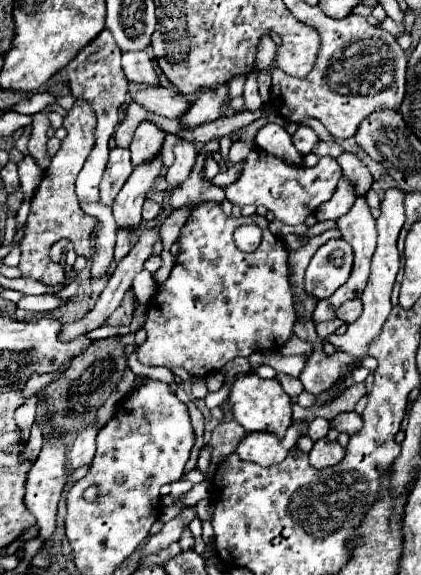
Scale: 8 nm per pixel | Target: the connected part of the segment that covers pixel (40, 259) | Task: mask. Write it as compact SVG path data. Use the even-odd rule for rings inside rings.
M77 99L73 103L73 109L67 113L63 127L69 131L67 139L63 141L61 149L51 161L51 167L45 171L43 181L39 183L33 201L31 201L31 213L27 219L25 237L19 245L21 249L21 261L19 269L23 271L23 277L33 277L45 285L57 285L65 279L65 267L61 263L51 261L49 249L59 239L69 239L75 247L75 253L89 259L91 257L91 233L97 221L93 217L85 215L79 207L77 195L75 195L75 179L77 173L83 169L85 159L89 157L89 149L93 149L93 129L97 125L95 113L87 101Z

